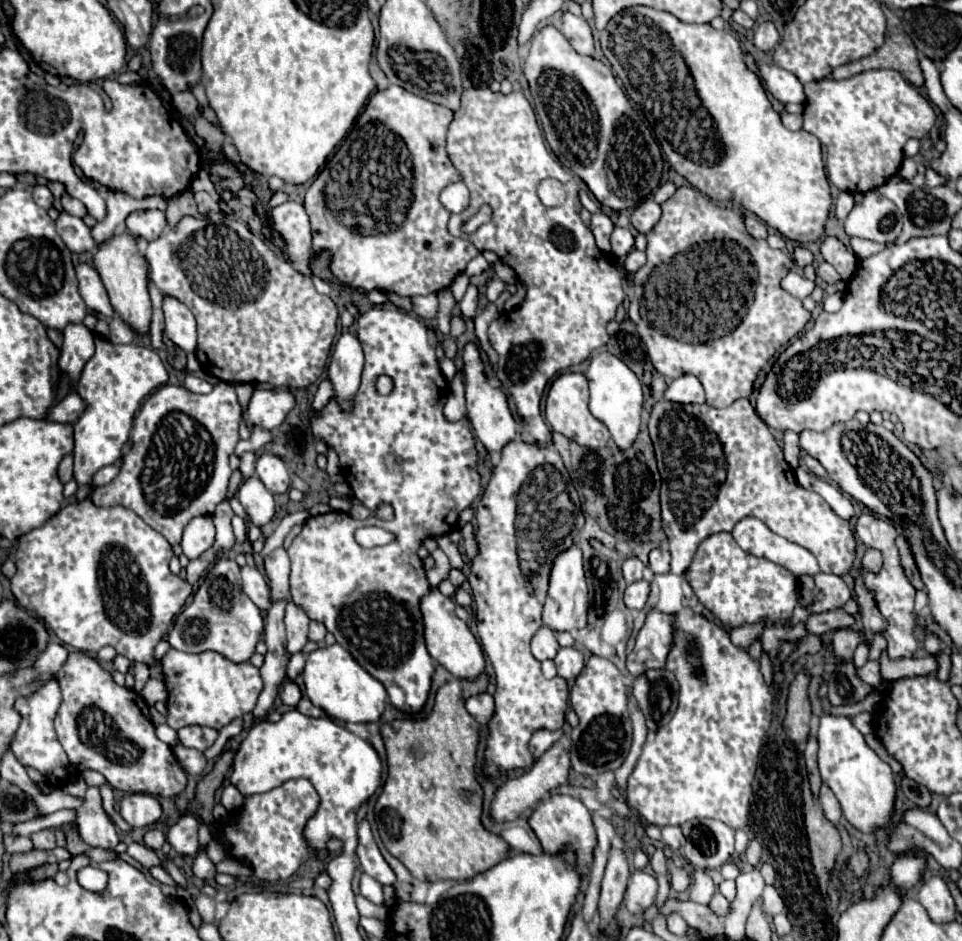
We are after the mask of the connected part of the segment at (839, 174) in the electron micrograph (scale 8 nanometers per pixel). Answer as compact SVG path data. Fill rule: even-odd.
M874 69L858 73L850 79L822 79L804 85L806 103L804 103L804 127L808 133L816 135L826 147L826 173L830 183L840 191L866 193L880 187L892 175L898 173L904 159L902 147L908 139L924 139L936 121L936 113L928 99L924 99L914 85L910 85L898 71Z

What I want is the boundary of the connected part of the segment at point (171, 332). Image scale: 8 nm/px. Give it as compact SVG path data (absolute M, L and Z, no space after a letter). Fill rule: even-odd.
M164 295L162 311L166 319L166 337L174 341L182 351L192 353L196 349L196 319L192 311L170 295Z

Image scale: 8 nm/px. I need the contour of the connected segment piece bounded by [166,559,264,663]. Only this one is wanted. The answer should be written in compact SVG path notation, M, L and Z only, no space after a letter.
M220 559L208 573L206 581L194 593L192 605L188 605L176 617L174 627L166 639L170 647L184 653L216 651L232 663L246 663L254 655L262 631L264 619L260 609L242 593L240 567L232 559Z

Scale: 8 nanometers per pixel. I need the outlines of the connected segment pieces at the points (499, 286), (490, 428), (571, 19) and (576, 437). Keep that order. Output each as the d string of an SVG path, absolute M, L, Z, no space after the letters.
M492 277L490 281L488 281L488 291L486 291L486 297L488 297L488 301L492 303L492 301L496 301L498 299L498 295L504 291L504 283L498 279L498 277Z
M474 343L466 345L464 349L464 373L466 373L466 409L468 409L468 417L470 423L474 427L474 435L476 439L484 445L484 449L488 453L500 453L510 441L516 439L516 421L508 409L508 401L506 395L500 389L490 387L486 375L484 375L484 365L480 361L480 353L478 347Z
M572 13L562 15L562 35L570 41L570 45L580 55L594 55L594 41L592 41L592 29L590 25Z
M562 373L554 379L546 397L546 419L554 431L566 435L570 441L576 441L582 447L604 447L610 439L608 427L588 409L588 381L582 373Z

